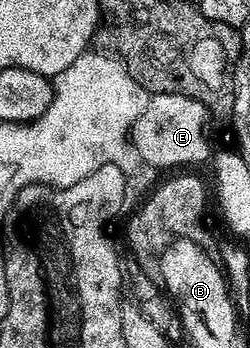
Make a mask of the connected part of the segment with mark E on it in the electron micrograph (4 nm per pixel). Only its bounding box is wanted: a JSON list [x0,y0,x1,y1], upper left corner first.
[129,94,213,170]

